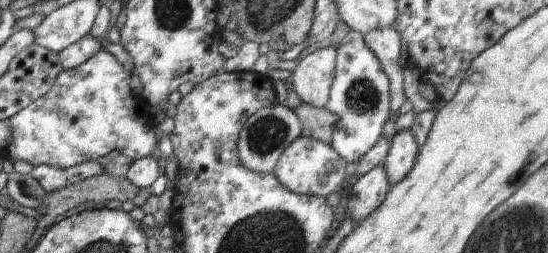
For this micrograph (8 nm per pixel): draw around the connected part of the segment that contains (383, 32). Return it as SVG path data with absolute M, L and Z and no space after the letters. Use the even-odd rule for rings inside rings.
M391 26L375 29L363 35L365 44L378 58L382 69L390 80L390 112L397 113L405 104L404 70L399 65L402 40L400 34Z

